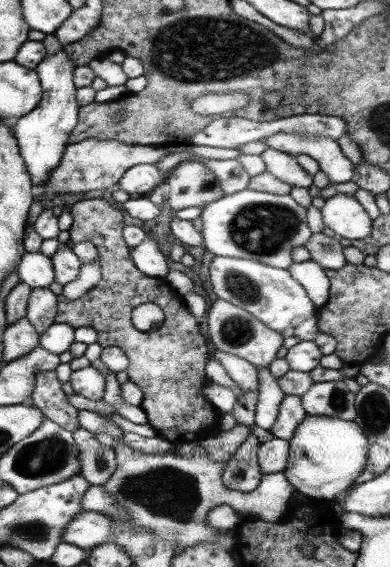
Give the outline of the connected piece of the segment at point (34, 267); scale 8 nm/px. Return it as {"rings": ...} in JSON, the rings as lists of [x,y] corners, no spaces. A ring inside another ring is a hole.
{"rings":[[[24,252],[17,272],[21,281],[32,289],[49,288],[55,281],[52,258],[40,252]]]}

